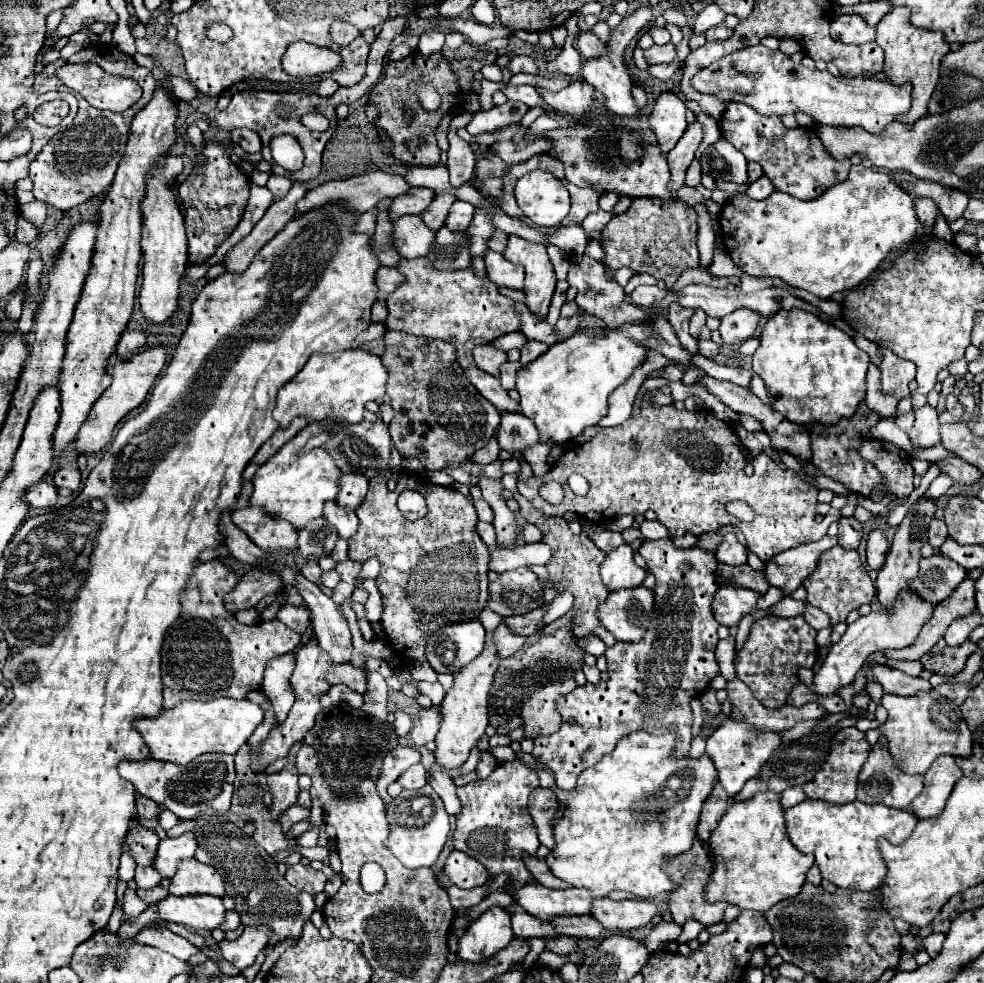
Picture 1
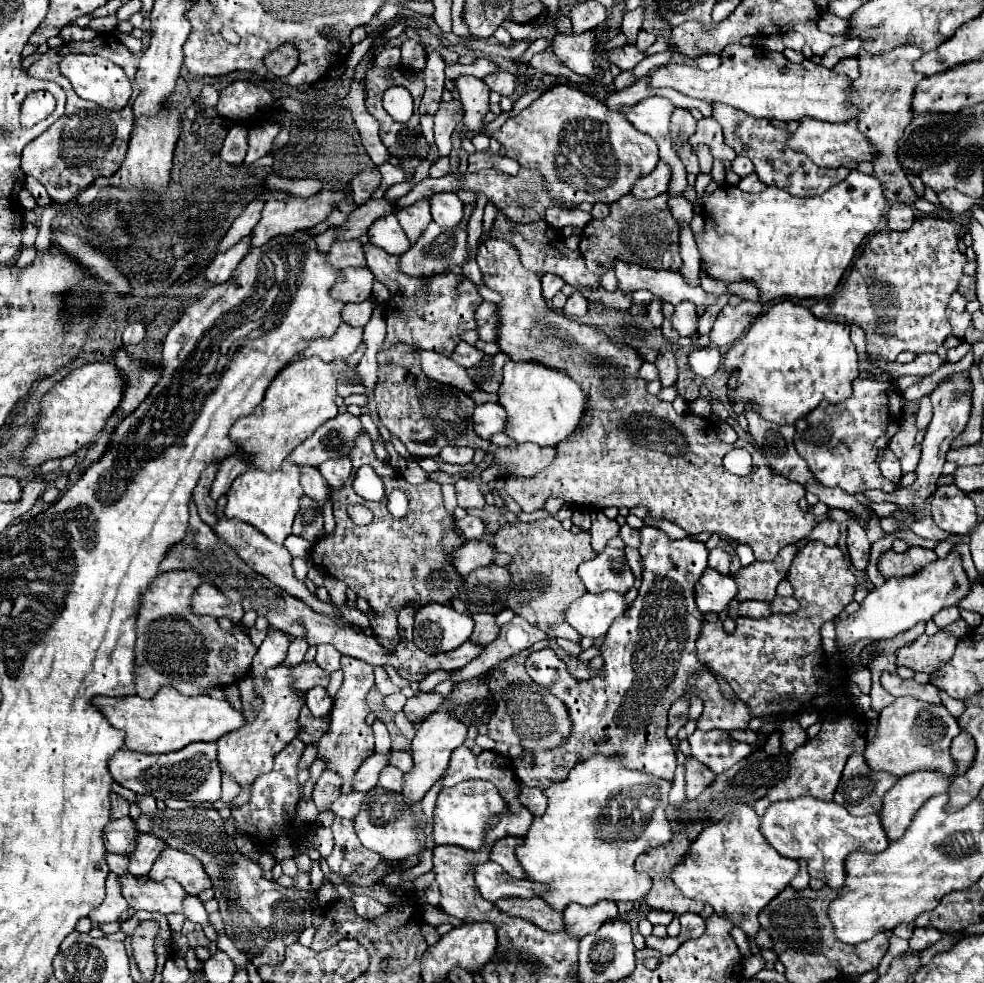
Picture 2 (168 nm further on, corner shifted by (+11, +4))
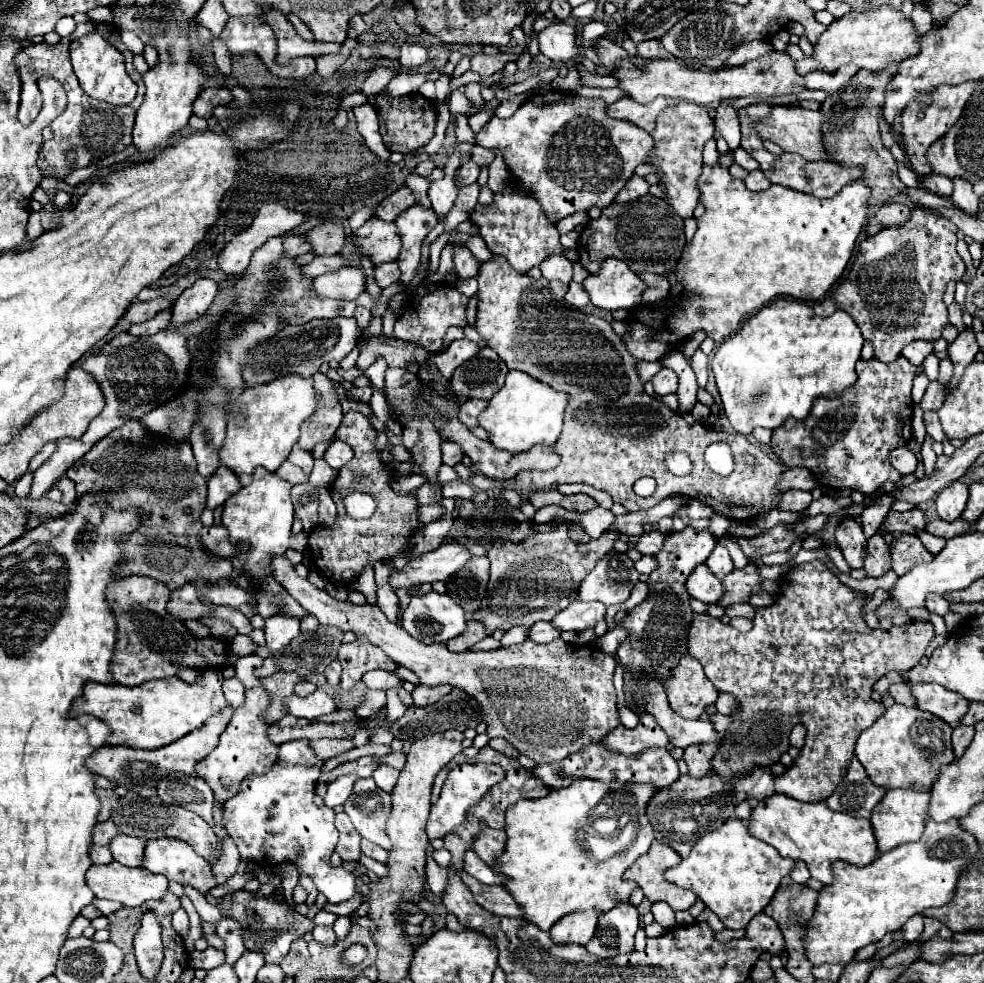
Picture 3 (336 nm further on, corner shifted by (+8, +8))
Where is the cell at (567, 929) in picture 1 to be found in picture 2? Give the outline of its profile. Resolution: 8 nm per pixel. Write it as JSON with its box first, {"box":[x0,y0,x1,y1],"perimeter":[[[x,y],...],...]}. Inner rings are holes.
{"box":[494,897,564,931],"perimeter":[[[512,897],[512,899],[500,899],[494,903],[498,911],[506,913],[506,915],[512,915],[512,917],[520,917],[520,919],[526,919],[530,923],[534,923],[536,927],[544,929],[544,931],[560,931],[564,929],[564,923],[562,923],[562,913],[558,911],[552,911],[552,907],[548,907],[542,899],[538,897],[532,897],[532,899],[518,899],[518,897]]]}

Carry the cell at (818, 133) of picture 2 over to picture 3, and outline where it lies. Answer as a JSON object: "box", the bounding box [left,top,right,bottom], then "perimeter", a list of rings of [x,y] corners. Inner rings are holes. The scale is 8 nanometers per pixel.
{"box":[757,105,831,161],"perimeter":[[[777,105],[771,107],[771,115],[759,123],[757,131],[761,139],[769,139],[777,143],[783,151],[787,153],[797,153],[807,161],[831,161],[827,159],[827,153],[823,151],[823,131],[821,131],[821,111],[809,111],[801,107],[787,107],[787,105]]]}

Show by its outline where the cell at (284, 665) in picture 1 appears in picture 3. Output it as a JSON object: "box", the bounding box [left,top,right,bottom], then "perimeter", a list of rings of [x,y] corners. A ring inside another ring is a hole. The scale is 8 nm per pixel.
{"box":[265,615,299,651],"perimeter":[[[275,615],[265,619],[265,641],[271,651],[281,651],[285,649],[291,639],[299,635],[299,621],[285,617],[285,615]]]}

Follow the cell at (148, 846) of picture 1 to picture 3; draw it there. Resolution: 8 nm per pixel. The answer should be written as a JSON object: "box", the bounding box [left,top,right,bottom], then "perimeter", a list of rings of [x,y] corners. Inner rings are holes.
{"box":[93,821,119,845],"perimeter":[[[113,821],[99,823],[99,827],[95,827],[95,831],[93,831],[93,843],[95,845],[109,845],[115,835],[119,835],[119,827],[115,827]]]}

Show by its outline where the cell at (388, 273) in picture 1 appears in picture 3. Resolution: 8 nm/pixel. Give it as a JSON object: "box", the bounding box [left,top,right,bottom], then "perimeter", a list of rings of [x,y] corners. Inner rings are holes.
{"box":[313,267,365,301],"perimeter":[[[343,267],[343,271],[319,275],[313,289],[319,297],[355,301],[365,291],[365,273],[361,267]]]}

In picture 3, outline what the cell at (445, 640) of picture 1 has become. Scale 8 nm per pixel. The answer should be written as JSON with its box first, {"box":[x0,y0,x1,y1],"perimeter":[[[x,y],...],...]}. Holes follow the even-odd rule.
{"box":[403,591,467,643],"perimeter":[[[429,591],[423,597],[413,597],[403,613],[403,629],[421,643],[447,643],[467,629],[463,607],[449,595]]]}

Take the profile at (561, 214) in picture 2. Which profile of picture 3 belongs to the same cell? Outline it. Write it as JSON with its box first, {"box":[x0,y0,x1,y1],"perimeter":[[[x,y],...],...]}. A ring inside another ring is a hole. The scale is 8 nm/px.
{"box":[459,161,481,185],"perimeter":[[[473,161],[463,163],[461,169],[459,169],[459,183],[461,183],[461,185],[471,185],[471,183],[475,183],[477,177],[479,177],[479,171],[481,171],[481,167],[479,167],[477,163],[473,163]]]}

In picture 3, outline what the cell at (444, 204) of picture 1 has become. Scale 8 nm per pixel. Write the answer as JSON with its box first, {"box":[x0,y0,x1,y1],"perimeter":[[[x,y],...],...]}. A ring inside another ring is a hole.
{"box":[395,205,437,283],"perimeter":[[[413,205],[407,211],[399,215],[395,221],[399,227],[399,235],[403,239],[403,249],[399,255],[399,269],[401,269],[401,281],[409,283],[415,275],[415,269],[419,265],[419,251],[421,243],[427,237],[427,233],[437,225],[437,215],[431,211],[431,207]]]}

